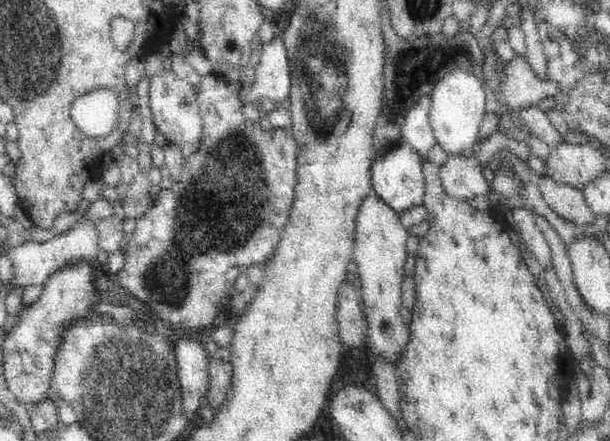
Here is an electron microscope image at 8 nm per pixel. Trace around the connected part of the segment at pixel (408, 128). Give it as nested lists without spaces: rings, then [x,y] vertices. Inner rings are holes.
[[[424,95],[407,111],[399,139],[408,142],[423,158],[426,158],[429,149],[436,143],[431,128],[429,113],[431,96]]]

